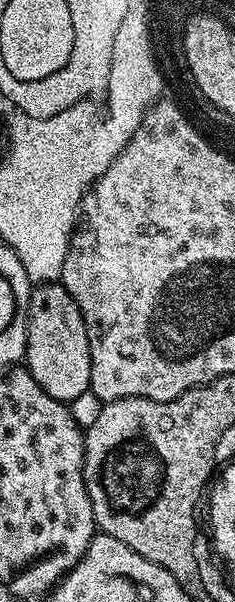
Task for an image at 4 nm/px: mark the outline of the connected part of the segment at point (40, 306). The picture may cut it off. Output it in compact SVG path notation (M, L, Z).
M42 283L32 288L28 302L28 354L26 370L50 393L50 397L71 401L90 388L90 345L82 313L63 283Z

